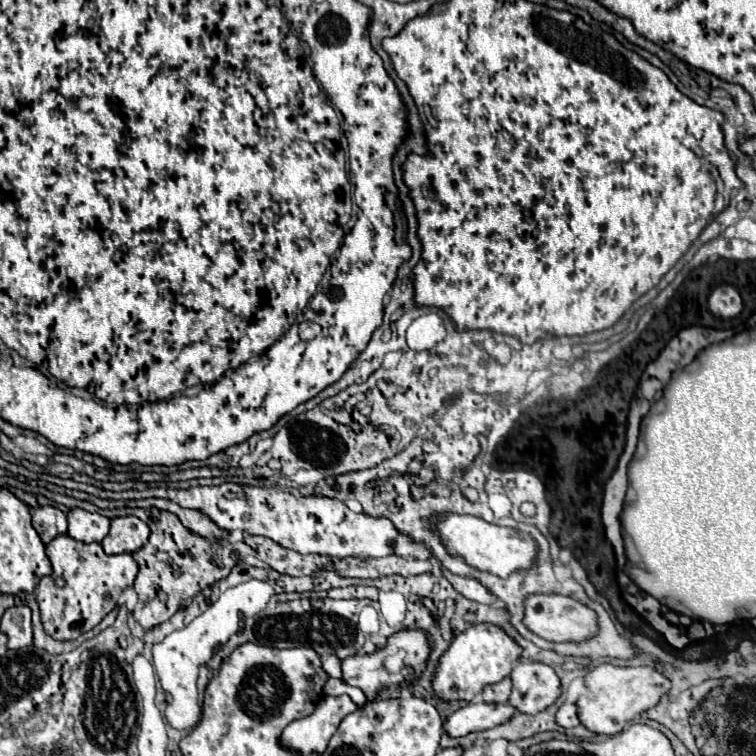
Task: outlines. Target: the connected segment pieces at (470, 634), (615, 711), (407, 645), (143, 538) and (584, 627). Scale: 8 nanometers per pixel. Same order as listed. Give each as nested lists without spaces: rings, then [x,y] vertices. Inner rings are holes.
[[[472,625],[464,633],[456,635],[450,649],[442,655],[436,669],[436,679],[432,681],[436,697],[444,701],[470,701],[482,693],[490,683],[502,681],[514,669],[522,657],[522,647],[498,625]]]
[[[598,665],[586,675],[588,693],[578,699],[578,715],[584,727],[598,735],[620,733],[638,713],[654,707],[670,691],[672,683],[654,667],[616,667],[616,665]]]
[[[400,629],[392,633],[382,649],[370,655],[350,655],[342,661],[342,679],[348,685],[360,687],[364,695],[374,701],[386,687],[408,687],[424,673],[424,665],[432,653],[430,635],[424,629]]]
[[[116,517],[112,519],[110,533],[104,537],[102,547],[108,555],[116,553],[134,553],[146,545],[150,529],[138,517]]]
[[[530,595],[526,599],[524,623],[532,633],[554,643],[562,643],[562,641],[576,643],[576,641],[586,641],[588,637],[596,635],[596,611],[564,595]]]

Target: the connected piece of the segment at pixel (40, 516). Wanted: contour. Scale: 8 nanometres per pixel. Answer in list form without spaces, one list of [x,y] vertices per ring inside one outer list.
[[[48,505],[48,507],[40,507],[40,509],[34,513],[32,525],[34,525],[34,529],[38,531],[40,539],[42,539],[44,543],[50,543],[54,537],[66,533],[66,529],[68,529],[68,519],[66,519],[66,515],[64,515],[58,507]]]

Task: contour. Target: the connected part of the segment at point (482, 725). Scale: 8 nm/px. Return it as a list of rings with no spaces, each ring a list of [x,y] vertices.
[[[472,701],[468,705],[462,705],[458,711],[454,711],[446,719],[446,731],[452,737],[460,737],[460,735],[466,735],[472,731],[486,731],[496,725],[502,725],[514,713],[516,713],[516,709],[512,709],[512,705],[508,705],[508,703],[488,705],[484,701],[476,701],[476,703]]]

